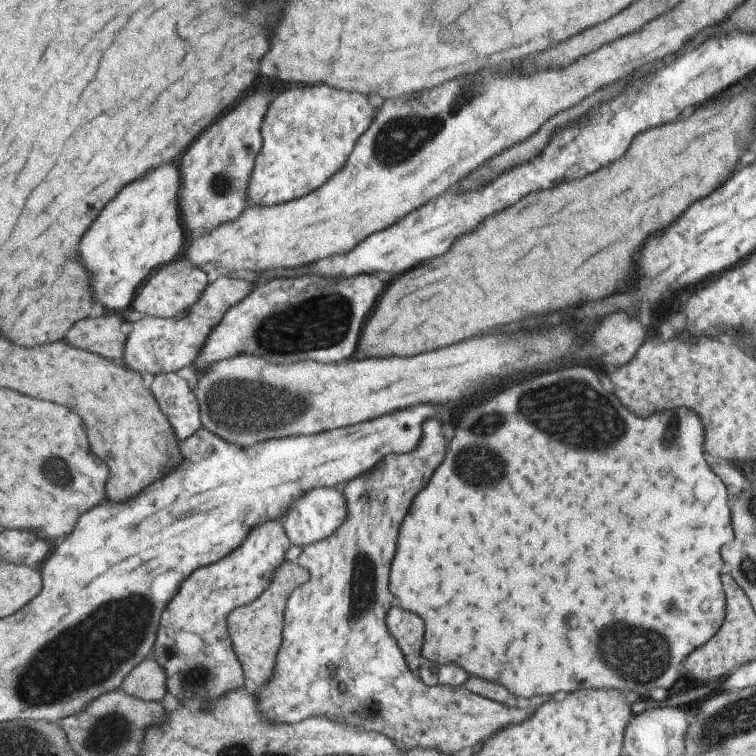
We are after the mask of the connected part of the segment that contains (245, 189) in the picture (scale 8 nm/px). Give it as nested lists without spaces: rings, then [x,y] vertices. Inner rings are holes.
[[[267,88],[255,92],[213,124],[183,156],[181,176],[185,176],[185,180],[181,188],[181,218],[189,238],[203,236],[225,222],[235,222],[249,208],[249,182],[257,166],[257,156],[265,146],[261,122],[265,122],[271,100],[273,96],[269,96]]]

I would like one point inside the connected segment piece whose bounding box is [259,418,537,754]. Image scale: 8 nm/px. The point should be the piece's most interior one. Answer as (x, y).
(340, 659)

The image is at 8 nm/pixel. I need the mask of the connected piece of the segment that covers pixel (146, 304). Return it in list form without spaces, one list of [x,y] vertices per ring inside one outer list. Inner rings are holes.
[[[181,256],[175,262],[169,262],[167,266],[163,266],[161,270],[157,270],[137,292],[137,298],[133,300],[133,308],[145,316],[157,316],[157,318],[175,318],[181,316],[181,312],[189,312],[189,308],[193,308],[201,296],[205,294],[205,290],[209,288],[207,282],[207,274],[193,264],[189,258]]]

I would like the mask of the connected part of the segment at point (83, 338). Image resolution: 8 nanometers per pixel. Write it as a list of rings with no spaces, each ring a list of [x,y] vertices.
[[[107,312],[101,318],[81,320],[77,328],[71,328],[65,342],[73,344],[73,348],[93,352],[115,362],[123,362],[127,338],[129,332],[127,332],[125,314]]]

